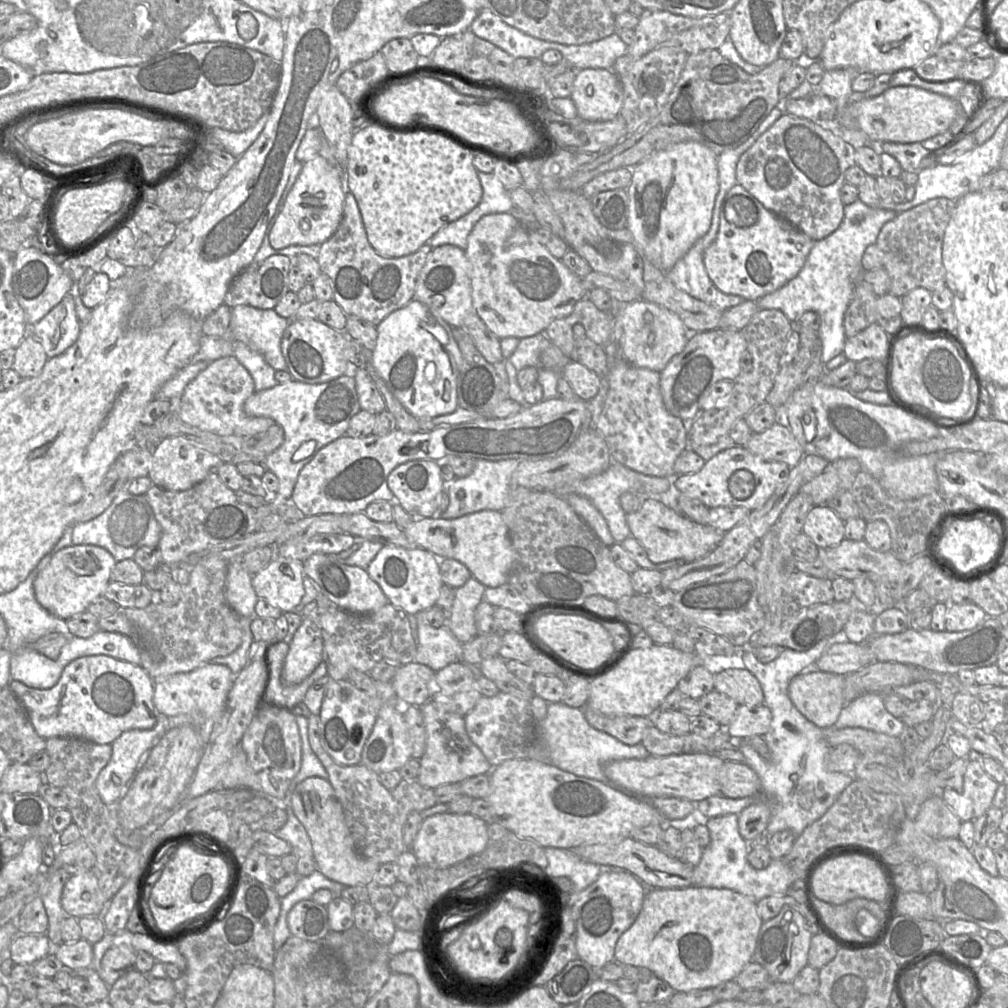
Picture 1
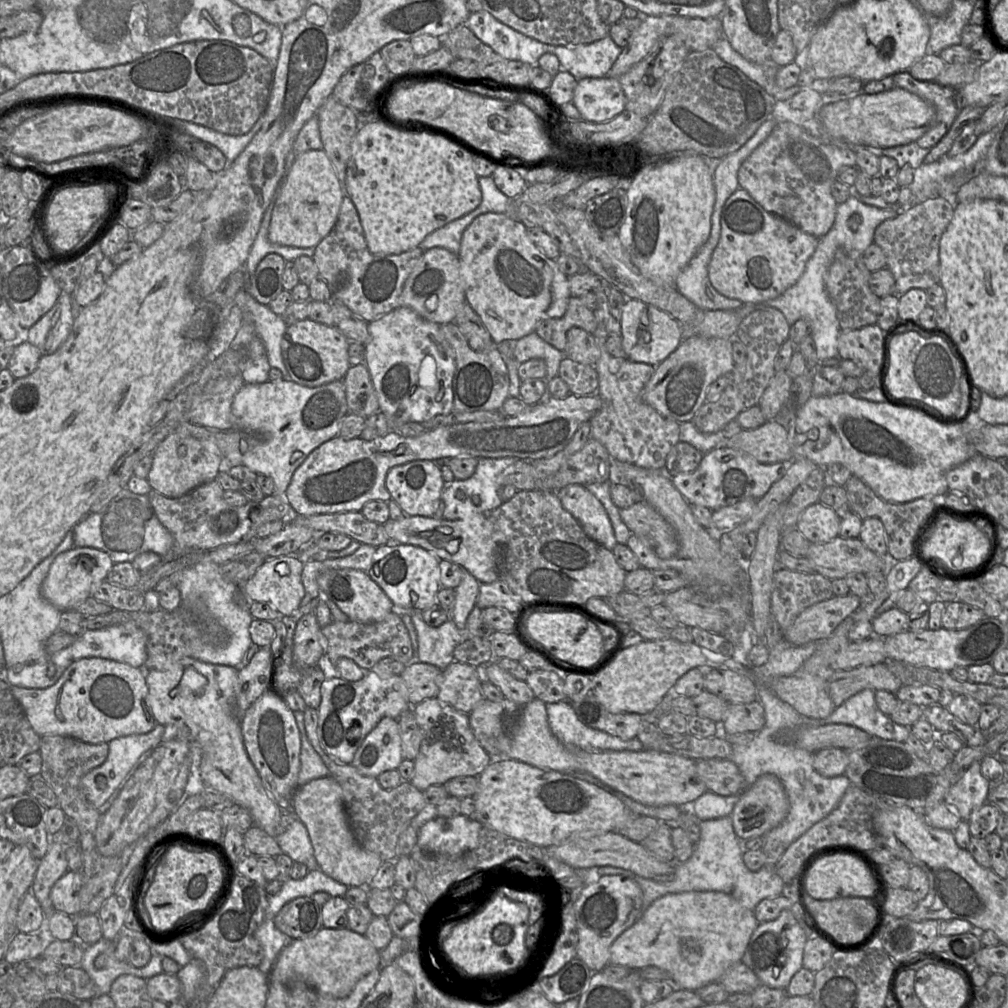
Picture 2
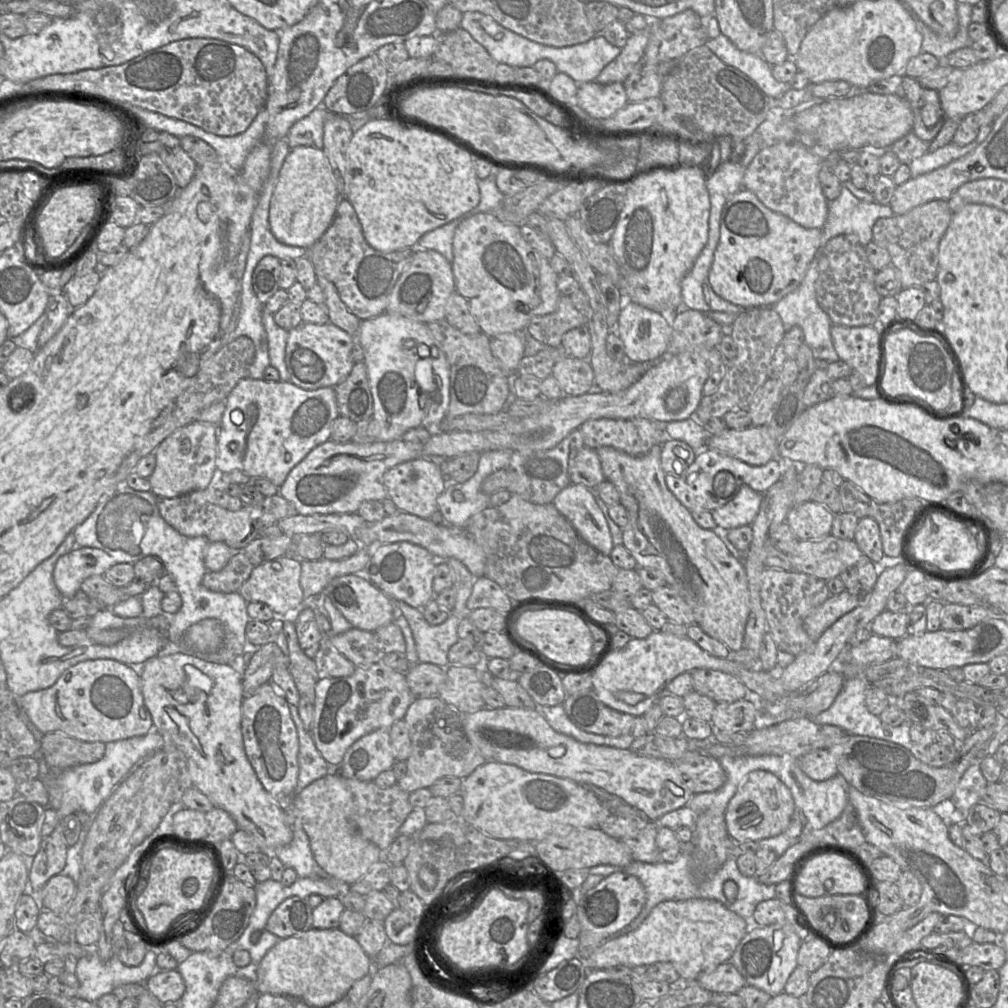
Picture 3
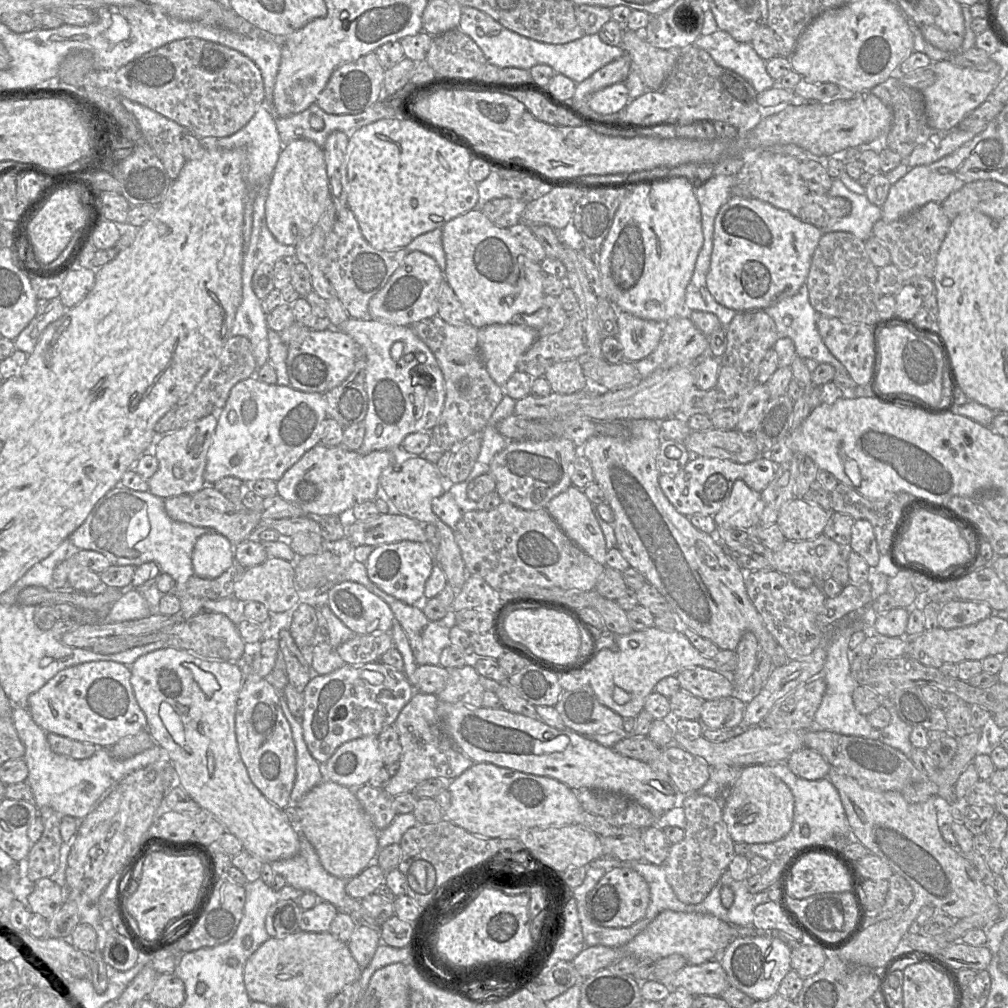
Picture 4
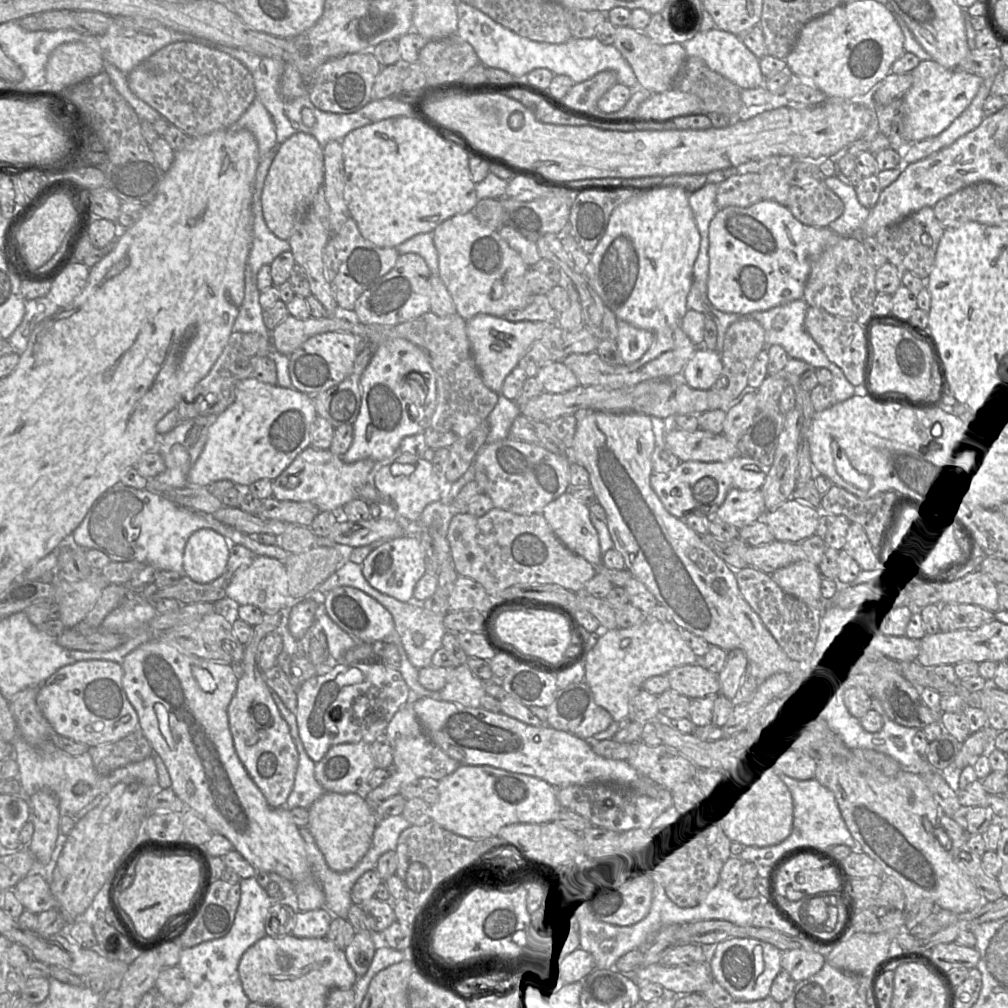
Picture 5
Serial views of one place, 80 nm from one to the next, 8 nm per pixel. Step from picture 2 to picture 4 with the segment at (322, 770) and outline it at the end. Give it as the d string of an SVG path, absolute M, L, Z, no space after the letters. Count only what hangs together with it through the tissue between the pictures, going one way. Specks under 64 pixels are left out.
M279 692L279 698L283 713L291 726L296 747L296 780L290 795L290 804L298 806L298 802L324 779L321 773L321 764L313 758L304 740L301 721L291 713L283 692Z

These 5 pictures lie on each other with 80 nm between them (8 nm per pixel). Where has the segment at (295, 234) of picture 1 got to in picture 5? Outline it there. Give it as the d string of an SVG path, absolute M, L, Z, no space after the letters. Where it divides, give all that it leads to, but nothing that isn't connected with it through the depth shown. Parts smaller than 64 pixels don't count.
M297 132L277 146L264 182L261 204L268 229L278 238L288 240L321 186L324 186L323 148L312 135Z

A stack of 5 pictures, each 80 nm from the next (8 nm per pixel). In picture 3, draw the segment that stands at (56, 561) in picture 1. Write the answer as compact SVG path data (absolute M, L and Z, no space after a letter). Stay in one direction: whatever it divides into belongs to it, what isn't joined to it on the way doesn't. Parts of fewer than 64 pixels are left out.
M75 547L57 560L53 580L64 599L71 599L81 591L81 584L86 578L102 576L113 564L111 556L101 549Z

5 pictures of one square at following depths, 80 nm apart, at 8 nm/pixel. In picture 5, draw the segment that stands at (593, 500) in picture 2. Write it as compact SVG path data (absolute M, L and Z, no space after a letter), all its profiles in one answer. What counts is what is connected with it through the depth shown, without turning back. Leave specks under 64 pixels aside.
M566 491L548 503L542 515L565 547L592 565L602 563L598 532L591 522L589 506Z

